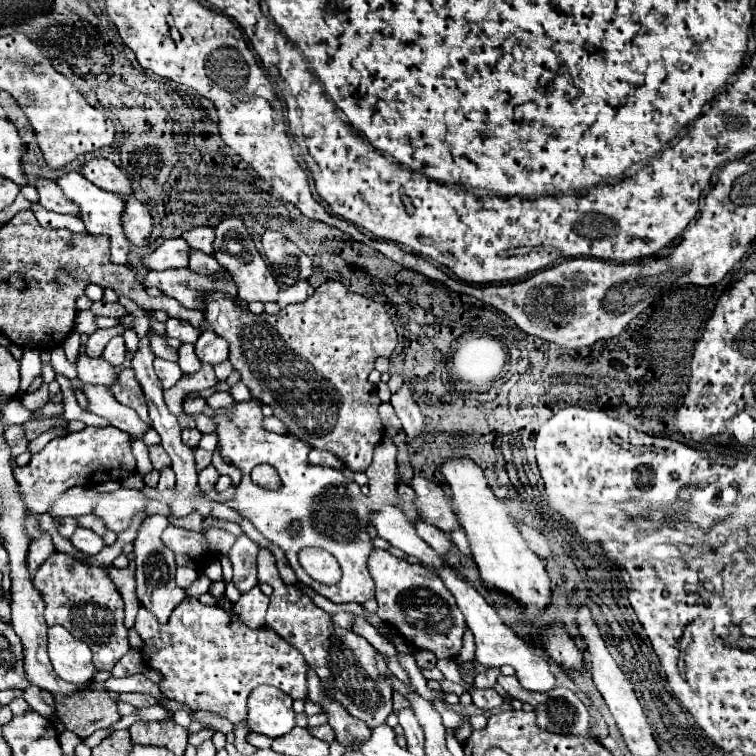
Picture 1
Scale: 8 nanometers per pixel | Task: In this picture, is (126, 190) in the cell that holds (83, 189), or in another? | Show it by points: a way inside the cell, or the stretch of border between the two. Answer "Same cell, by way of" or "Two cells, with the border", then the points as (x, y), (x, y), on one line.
Two cells, with the border (82, 173), (98, 188), (126, 197)

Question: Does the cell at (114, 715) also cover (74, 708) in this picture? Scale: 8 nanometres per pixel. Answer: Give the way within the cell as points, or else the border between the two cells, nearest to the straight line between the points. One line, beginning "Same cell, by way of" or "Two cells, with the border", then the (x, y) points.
Same cell, by way of (94, 714)

